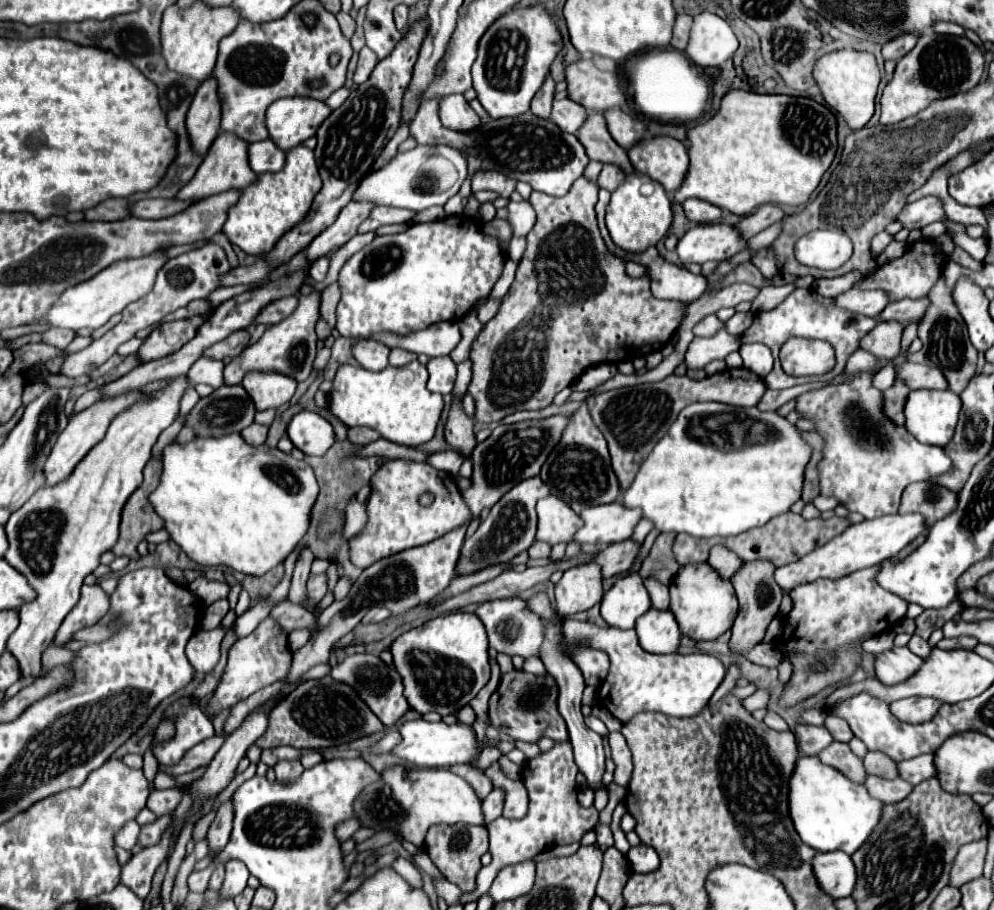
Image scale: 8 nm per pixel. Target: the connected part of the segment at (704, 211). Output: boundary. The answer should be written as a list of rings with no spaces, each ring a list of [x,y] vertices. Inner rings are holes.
[[[686,199],[682,203],[684,213],[690,221],[694,223],[716,223],[722,217],[720,207],[708,203],[708,201],[700,201],[700,199]]]

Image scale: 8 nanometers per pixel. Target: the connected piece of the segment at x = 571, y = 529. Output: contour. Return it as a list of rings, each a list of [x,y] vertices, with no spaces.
[[[548,495],[538,501],[538,533],[536,539],[548,545],[572,543],[574,533],[584,525],[582,519],[558,497]]]

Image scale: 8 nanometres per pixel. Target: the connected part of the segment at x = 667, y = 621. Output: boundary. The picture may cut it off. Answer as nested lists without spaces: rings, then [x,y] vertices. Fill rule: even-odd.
[[[648,609],[636,621],[636,633],[640,645],[650,653],[674,653],[680,645],[680,629],[670,611]]]

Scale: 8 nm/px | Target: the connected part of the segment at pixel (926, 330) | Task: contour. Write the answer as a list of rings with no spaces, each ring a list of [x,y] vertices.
[[[944,273],[936,281],[936,287],[932,287],[932,291],[928,293],[928,299],[930,299],[930,307],[924,313],[924,319],[920,319],[920,323],[918,323],[918,335],[926,335],[926,339],[922,339],[922,349],[914,355],[908,355],[906,361],[938,367],[944,373],[944,377],[948,379],[948,385],[950,385],[948,389],[954,393],[960,393],[960,391],[964,391],[964,387],[976,373],[978,351],[972,347],[972,343],[968,339],[966,323],[960,317],[960,313],[956,311],[952,295],[944,283]]]

